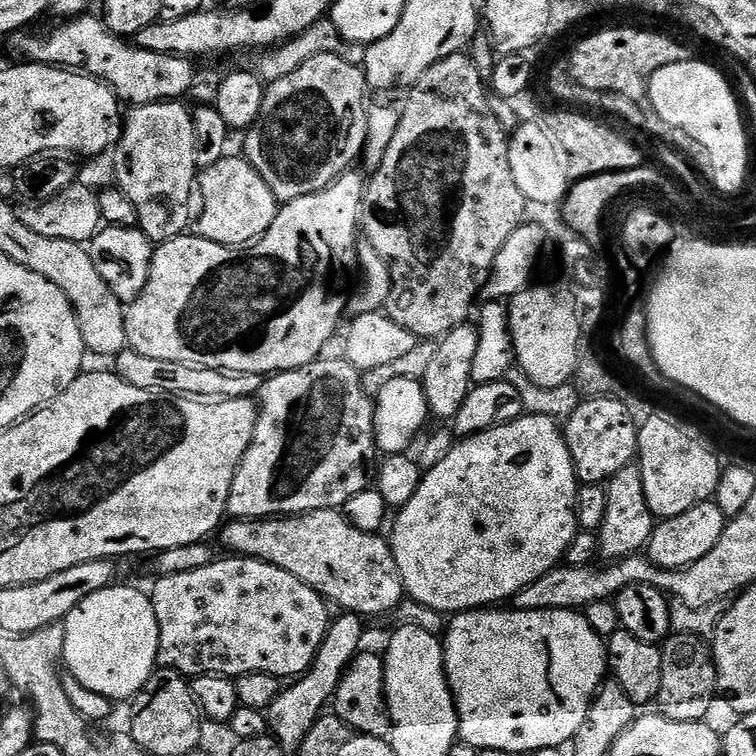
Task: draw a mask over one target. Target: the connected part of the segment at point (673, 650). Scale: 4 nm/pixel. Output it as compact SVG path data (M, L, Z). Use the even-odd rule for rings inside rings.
M677 634L669 635L660 648L662 654L662 686L658 690L654 704L659 715L665 716L674 722L694 722L703 721L704 716L712 708L712 695L717 695L716 686L716 663L712 661L712 654L707 643L699 640L696 634Z

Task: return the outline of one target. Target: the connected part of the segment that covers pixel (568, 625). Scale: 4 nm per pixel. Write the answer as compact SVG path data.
M570 608L500 611L504 610L455 613L442 636L444 669L460 723L459 739L488 752L534 754L547 748L563 749L584 727L588 709L609 675L605 637L592 629L583 614Z

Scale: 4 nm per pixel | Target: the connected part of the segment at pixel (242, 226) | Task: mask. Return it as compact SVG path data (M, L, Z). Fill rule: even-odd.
M225 155L223 159L214 162L199 173L198 215L194 220L194 232L195 235L206 238L210 242L218 242L227 248L240 250L255 244L270 230L278 211L278 201L276 195L270 190L270 186L262 182L258 170L254 170L254 166L249 164L247 159L237 156Z

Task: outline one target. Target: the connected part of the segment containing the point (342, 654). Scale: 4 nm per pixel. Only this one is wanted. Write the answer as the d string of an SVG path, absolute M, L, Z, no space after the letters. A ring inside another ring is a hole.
M343 613L340 616L337 621L335 619L329 625L327 636L308 671L293 683L294 686L283 689L271 707L267 709L266 715L271 733L285 751L294 752L300 747L306 734L319 720L326 702L329 703L335 695L345 669L361 649L363 619L357 613Z

